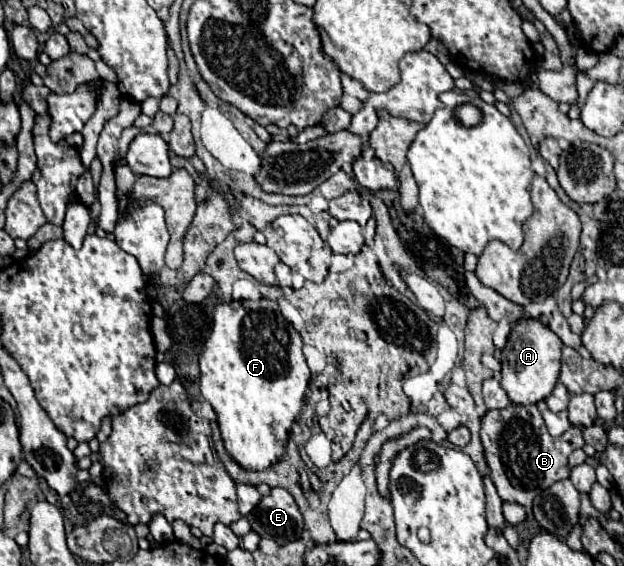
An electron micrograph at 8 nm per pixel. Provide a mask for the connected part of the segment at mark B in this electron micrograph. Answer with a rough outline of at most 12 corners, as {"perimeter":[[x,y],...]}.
{"perimeter":[[509,404],[481,420],[503,502],[531,506],[569,478],[583,448],[571,426],[553,438],[537,406]]}

